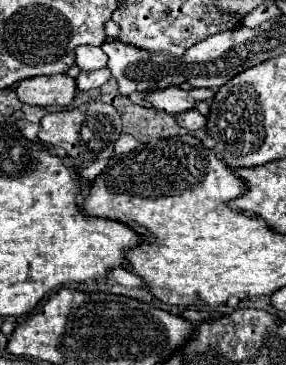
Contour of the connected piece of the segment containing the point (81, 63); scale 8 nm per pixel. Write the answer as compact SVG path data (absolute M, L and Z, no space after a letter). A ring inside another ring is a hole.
M79 46L77 52L77 66L81 70L101 70L101 68L107 68L107 54L97 48L97 46Z

